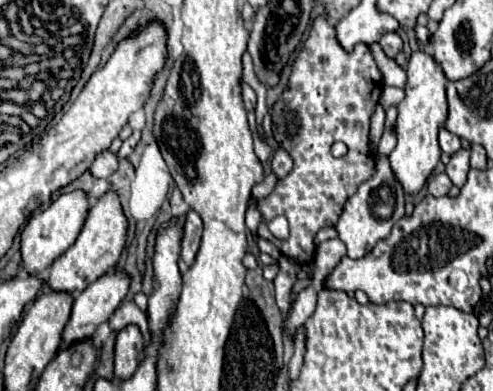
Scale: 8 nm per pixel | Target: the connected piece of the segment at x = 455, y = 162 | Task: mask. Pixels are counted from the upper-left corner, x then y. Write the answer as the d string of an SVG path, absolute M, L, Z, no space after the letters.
M461 147L461 151L457 151L455 155L451 155L451 161L447 163L447 175L453 181L453 185L463 187L467 181L467 173L469 173L469 147Z

